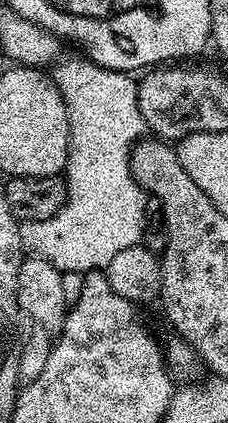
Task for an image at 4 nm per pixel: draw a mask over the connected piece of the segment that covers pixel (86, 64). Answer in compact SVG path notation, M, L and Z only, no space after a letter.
M85 57L65 59L53 64L52 78L56 89L60 89L60 97L64 97L70 130L70 148L64 172L66 200L51 219L22 223L20 241L23 252L29 253L33 258L48 261L57 271L101 271L110 264L112 257L116 257L116 253L139 246L148 227L148 196L130 168L130 154L134 144L143 138L146 123L140 117L138 79L133 74L101 67Z

